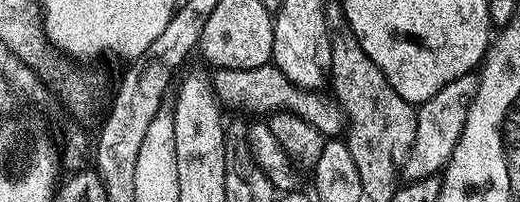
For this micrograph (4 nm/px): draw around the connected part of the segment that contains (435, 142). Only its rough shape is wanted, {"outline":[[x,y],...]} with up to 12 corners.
{"outline":[[476,75],[417,108],[406,181],[436,176],[463,134]]}

